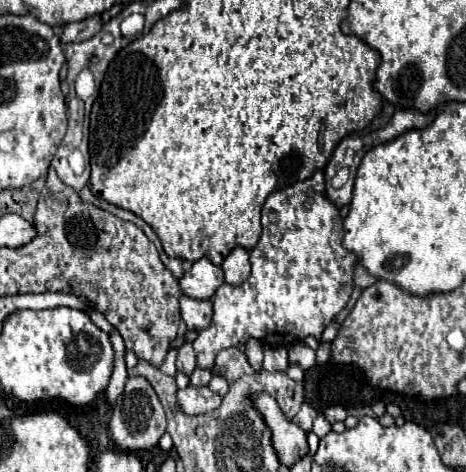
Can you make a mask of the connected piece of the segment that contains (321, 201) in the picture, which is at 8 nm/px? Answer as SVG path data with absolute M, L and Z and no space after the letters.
M317 170L309 180L297 182L289 188L273 192L261 212L263 234L259 246L249 250L251 256L251 276L241 286L223 284L213 296L213 324L207 330L201 330L193 340L197 354L197 366L213 370L213 358L219 350L245 344L249 338L257 338L265 344L293 346L307 336L321 340L323 330L335 320L335 316L345 308L353 292L353 270L357 256L343 248L343 218L339 208L327 198L325 192L325 174Z

